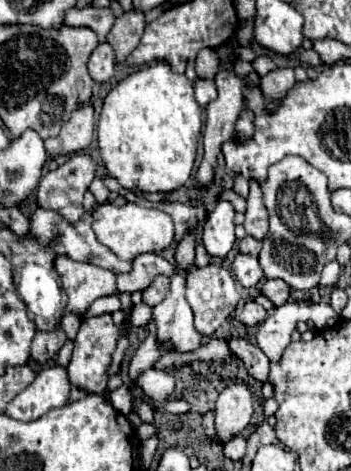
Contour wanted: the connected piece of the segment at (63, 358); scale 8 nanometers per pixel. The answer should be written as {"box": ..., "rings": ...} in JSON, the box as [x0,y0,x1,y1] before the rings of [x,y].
{"box":[55,340,73,368],"rings":[[[68,340],[57,354],[55,359],[56,363],[58,365],[61,365],[62,367],[67,368],[71,359],[73,348],[73,342],[71,340]]]}

